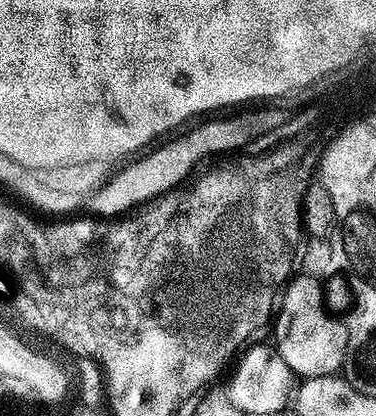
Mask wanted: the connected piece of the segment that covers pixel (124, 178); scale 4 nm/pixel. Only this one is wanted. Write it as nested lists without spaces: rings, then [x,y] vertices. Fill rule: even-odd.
[[[255,113],[251,117],[239,117],[239,121],[229,123],[217,123],[215,125],[203,125],[203,129],[195,129],[191,137],[183,137],[183,141],[175,141],[175,145],[167,145],[167,149],[159,149],[159,153],[144,152],[141,157],[141,165],[131,165],[127,173],[119,173],[103,193],[93,193],[91,206],[86,210],[88,214],[111,219],[119,209],[127,209],[127,205],[135,205],[135,201],[143,201],[143,197],[152,195],[165,195],[170,189],[178,189],[181,185],[183,173],[203,157],[203,153],[212,153],[214,149],[231,149],[231,145],[243,145],[243,141],[251,141],[251,137],[258,133],[264,133],[271,129],[271,125],[279,125],[281,114],[279,113]],[[142,172],[151,173],[142,181],[139,176]]]

